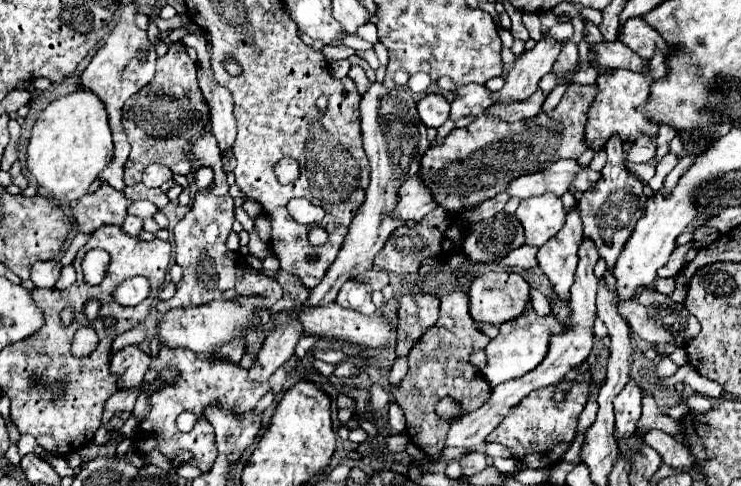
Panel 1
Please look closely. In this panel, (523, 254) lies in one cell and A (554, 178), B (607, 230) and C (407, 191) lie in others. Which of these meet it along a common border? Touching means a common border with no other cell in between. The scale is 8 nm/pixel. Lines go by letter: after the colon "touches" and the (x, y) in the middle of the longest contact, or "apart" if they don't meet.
A: apart
B: apart
C: apart

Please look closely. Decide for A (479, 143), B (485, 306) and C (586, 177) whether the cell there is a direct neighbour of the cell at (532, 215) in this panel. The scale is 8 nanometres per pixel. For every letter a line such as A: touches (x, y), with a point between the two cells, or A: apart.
A: apart
B: apart
C: apart

